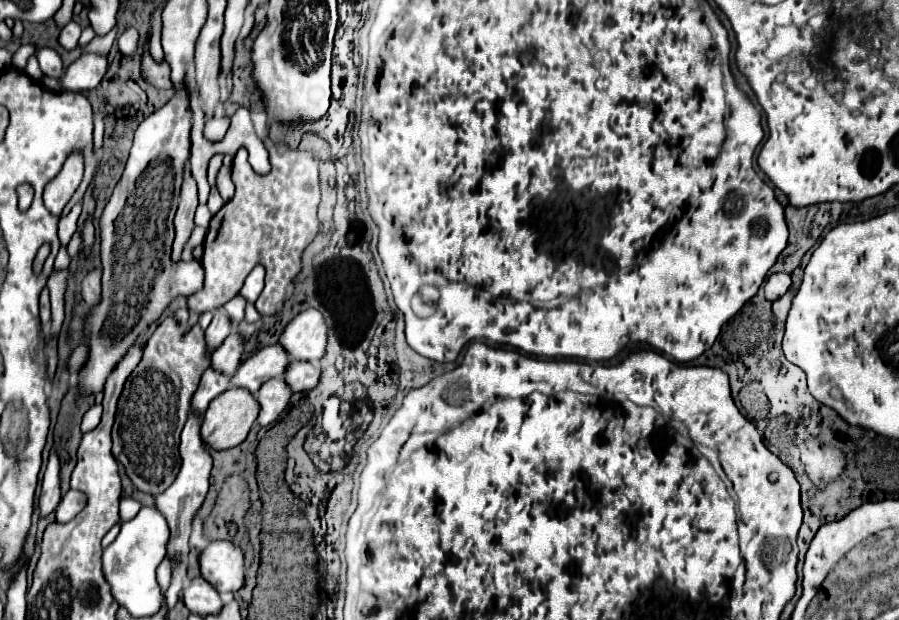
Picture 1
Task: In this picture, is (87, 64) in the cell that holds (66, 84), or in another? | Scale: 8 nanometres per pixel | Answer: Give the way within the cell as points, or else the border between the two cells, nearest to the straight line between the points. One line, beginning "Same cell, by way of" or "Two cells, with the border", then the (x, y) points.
Same cell, by way of (80, 77)

